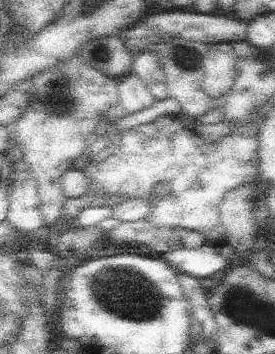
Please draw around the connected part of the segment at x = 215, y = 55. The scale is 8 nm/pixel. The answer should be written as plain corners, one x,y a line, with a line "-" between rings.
222,41
209,45
202,62
202,88
213,99
220,101
238,76
238,55
231,43

